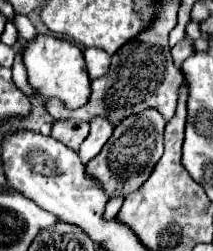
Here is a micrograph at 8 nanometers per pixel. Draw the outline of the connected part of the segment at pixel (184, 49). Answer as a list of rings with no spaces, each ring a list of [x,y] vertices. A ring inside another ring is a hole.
[[[183,39],[183,41],[179,41],[179,43],[171,49],[171,53],[173,53],[175,65],[177,65],[177,67],[181,67],[181,63],[183,63],[187,57],[191,57],[191,55],[195,53],[195,47],[193,47],[193,43],[191,43],[191,41]]]

